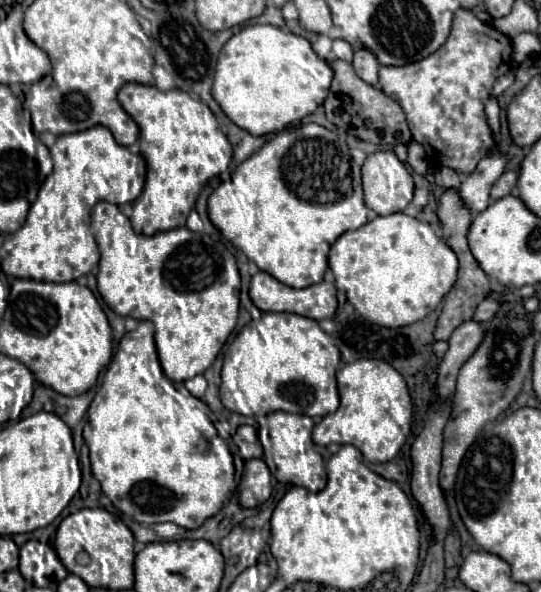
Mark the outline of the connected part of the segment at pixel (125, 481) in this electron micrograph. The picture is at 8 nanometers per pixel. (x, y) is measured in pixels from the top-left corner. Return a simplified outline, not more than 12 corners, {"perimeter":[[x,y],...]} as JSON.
{"perimeter":[[153,323],[86,413],[93,477],[143,525],[199,529],[236,489]]}

